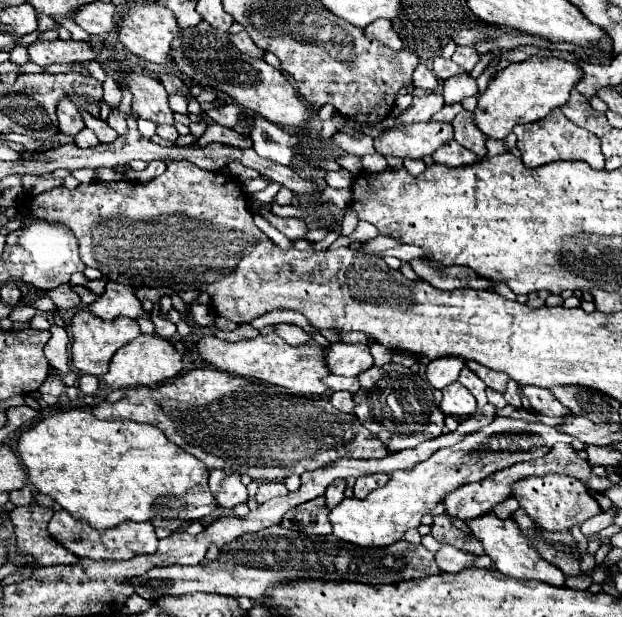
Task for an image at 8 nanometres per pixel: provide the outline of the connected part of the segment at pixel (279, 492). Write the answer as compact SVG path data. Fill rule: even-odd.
M264 482L264 484L260 484L254 498L258 504L264 504L266 500L276 498L276 496L284 496L284 494L286 494L286 486L282 482Z

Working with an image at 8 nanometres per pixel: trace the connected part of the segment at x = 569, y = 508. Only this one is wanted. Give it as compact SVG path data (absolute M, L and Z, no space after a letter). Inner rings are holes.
M548 474L544 478L522 478L516 482L512 490L512 498L520 502L520 506L526 510L526 514L534 520L534 524L548 532L560 532L570 530L576 524L582 524L584 520L600 514L598 502L586 492L584 484L572 476L562 474Z

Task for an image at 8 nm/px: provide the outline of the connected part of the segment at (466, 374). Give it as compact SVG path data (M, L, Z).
M462 368L462 372L460 372L460 376L458 376L458 382L462 384L462 386L466 386L472 394L474 394L474 398L478 400L478 406L484 406L488 400L486 400L486 386L484 386L484 382L470 370L470 368Z

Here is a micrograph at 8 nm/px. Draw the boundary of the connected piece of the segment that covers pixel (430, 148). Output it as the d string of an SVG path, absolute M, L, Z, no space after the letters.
M414 122L412 126L392 126L374 138L374 148L378 154L394 154L400 158L422 158L430 156L440 144L452 140L452 124L446 122Z

